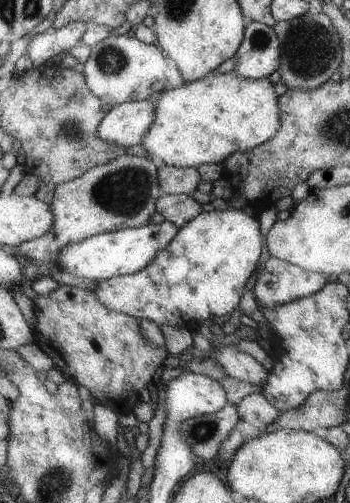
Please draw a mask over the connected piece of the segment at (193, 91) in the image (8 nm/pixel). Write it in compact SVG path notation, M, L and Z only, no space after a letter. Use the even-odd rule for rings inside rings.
M210 73L200 81L184 83L180 89L164 91L158 103L158 121L144 137L142 147L148 151L150 157L160 157L166 165L172 167L202 167L202 165L224 165L236 153L248 153L266 145L268 141L276 139L282 129L282 105L280 97L274 91L274 83L270 77L264 79L244 79L234 73Z

